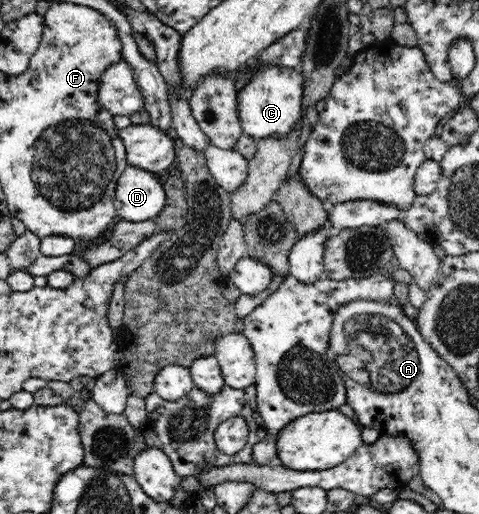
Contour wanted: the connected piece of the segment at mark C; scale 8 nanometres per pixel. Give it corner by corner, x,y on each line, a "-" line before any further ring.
262,64
251,73
249,82
237,92
238,118
244,134
254,140
286,138
303,121
304,76
299,69

